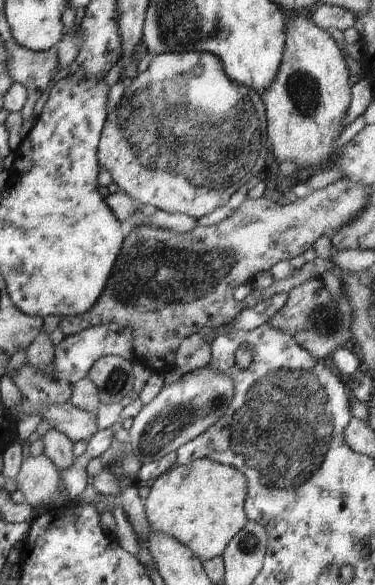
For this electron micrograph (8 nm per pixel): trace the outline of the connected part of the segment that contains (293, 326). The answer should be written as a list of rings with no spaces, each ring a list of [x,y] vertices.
[[[311,277],[288,292],[287,303],[270,319],[271,327],[288,333],[299,347],[306,349],[314,358],[326,362],[328,355],[350,340],[352,313],[347,297],[336,301],[327,291],[321,279]]]

